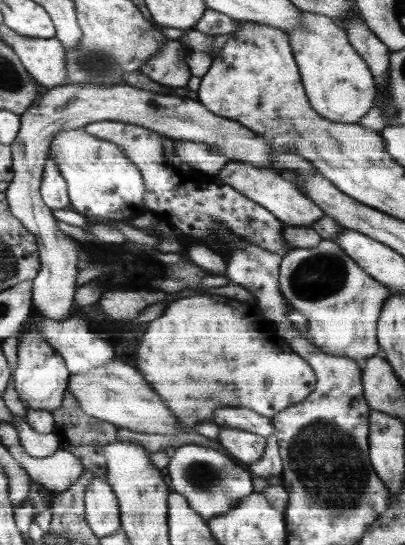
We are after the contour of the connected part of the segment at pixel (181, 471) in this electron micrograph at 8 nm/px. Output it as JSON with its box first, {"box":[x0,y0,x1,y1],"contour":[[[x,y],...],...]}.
{"box":[165,444,254,521],"contour":[[[200,444],[178,447],[165,470],[171,478],[173,492],[183,495],[205,521],[228,514],[254,493],[251,474],[247,469],[232,462],[218,450]]]}

